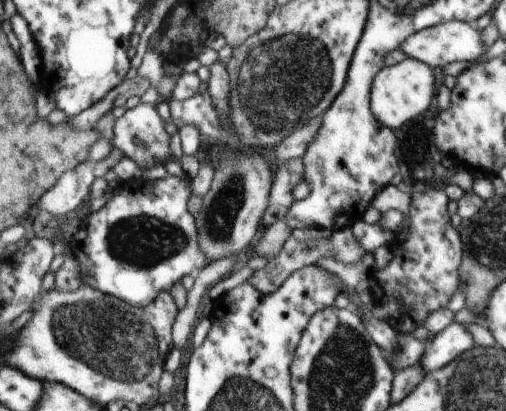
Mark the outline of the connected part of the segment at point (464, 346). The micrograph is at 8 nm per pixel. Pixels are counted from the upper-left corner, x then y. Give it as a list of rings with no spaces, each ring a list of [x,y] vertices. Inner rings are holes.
[[[460,317],[433,336],[430,347],[427,345],[425,348],[419,364],[425,373],[439,370],[450,364],[455,357],[470,351],[474,345],[465,321]]]

